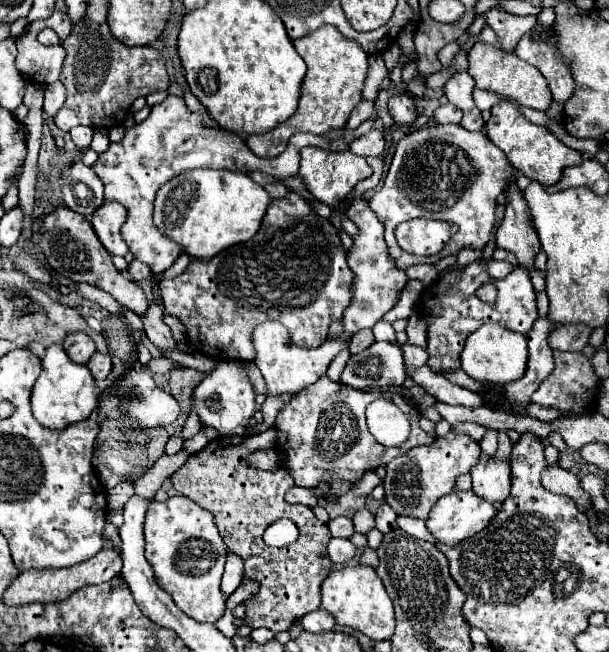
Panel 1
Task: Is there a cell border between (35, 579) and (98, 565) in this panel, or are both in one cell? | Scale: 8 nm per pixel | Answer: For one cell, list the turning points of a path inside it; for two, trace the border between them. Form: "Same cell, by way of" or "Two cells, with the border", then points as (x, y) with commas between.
Same cell, by way of (67, 580)

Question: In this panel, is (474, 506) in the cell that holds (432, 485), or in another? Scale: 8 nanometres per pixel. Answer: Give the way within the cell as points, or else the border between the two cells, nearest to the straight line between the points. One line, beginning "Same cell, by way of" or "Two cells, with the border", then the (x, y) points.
Two cells, with the border (425, 521), (430, 517), (431, 508), (437, 503), (437, 500), (453, 492), (455, 489)

